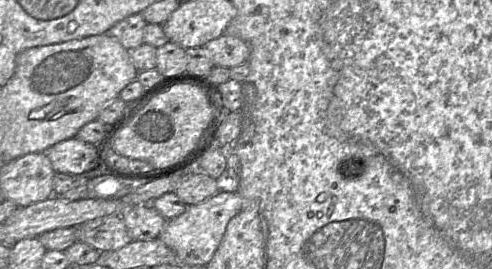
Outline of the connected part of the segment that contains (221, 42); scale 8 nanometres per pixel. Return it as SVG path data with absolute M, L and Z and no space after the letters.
M222 34L201 47L209 52L214 65L227 68L247 62L250 56L249 45L241 38L229 34Z

